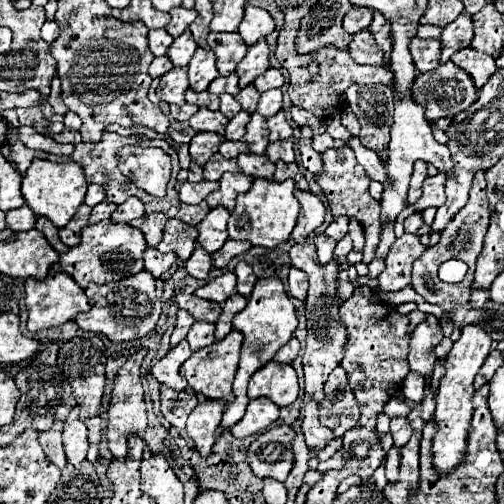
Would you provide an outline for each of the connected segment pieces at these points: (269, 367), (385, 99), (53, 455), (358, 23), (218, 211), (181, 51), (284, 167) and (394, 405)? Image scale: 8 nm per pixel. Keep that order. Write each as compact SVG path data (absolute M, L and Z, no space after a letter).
M268 362L254 372L248 384L248 398L268 398L276 406L290 406L298 398L298 378L290 364Z
M366 84L350 86L344 94L344 104L356 114L362 132L360 142L374 150L382 162L388 158L390 126L394 122L394 96L392 90L384 84Z
M54 422L52 428L38 432L38 440L40 440L40 446L44 448L44 454L48 456L52 464L56 464L62 470L68 462L66 462L66 454L64 454L60 436L62 436L62 422Z
M352 6L352 10L344 16L344 22L342 22L348 34L358 34L366 30L370 24L372 24L372 10L358 8L358 6Z
M218 206L218 208L210 210L208 216L202 220L202 224L198 226L198 242L210 254L218 252L224 246L224 242L228 240L228 232L226 232L228 216L230 216L230 212L226 208Z
M186 30L184 34L180 34L168 48L168 58L174 66L186 66L190 62L190 58L194 56L196 52L196 42L190 34L190 30Z
M276 162L276 174L274 174L274 180L276 180L276 182L282 182L282 180L286 180L286 178L292 178L300 190L308 190L308 182L306 182L304 174L300 172L298 164Z
M392 398L392 400L384 406L384 410L386 410L386 414L388 414L390 418L394 418L394 416L408 416L408 414L410 414L408 404L402 402L402 400L398 400L398 398Z

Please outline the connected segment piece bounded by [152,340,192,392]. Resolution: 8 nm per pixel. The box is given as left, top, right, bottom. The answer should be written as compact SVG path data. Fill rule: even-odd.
M182 340L176 348L172 348L164 358L160 358L154 368L152 368L152 376L160 382L166 384L172 390L182 392L186 388L186 378L180 376L180 366L190 358L190 346L186 340Z

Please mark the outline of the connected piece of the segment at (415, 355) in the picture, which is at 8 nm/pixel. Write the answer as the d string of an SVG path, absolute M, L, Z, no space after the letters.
M428 316L426 322L418 324L412 334L410 354L408 354L410 370L420 374L426 382L430 382L430 378L432 378L432 368L436 362L434 346L438 346L440 340L442 340L442 332L440 332L440 324L434 316Z

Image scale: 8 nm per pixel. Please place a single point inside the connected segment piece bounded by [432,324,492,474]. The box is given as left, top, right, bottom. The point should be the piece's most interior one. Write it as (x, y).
(453, 413)

